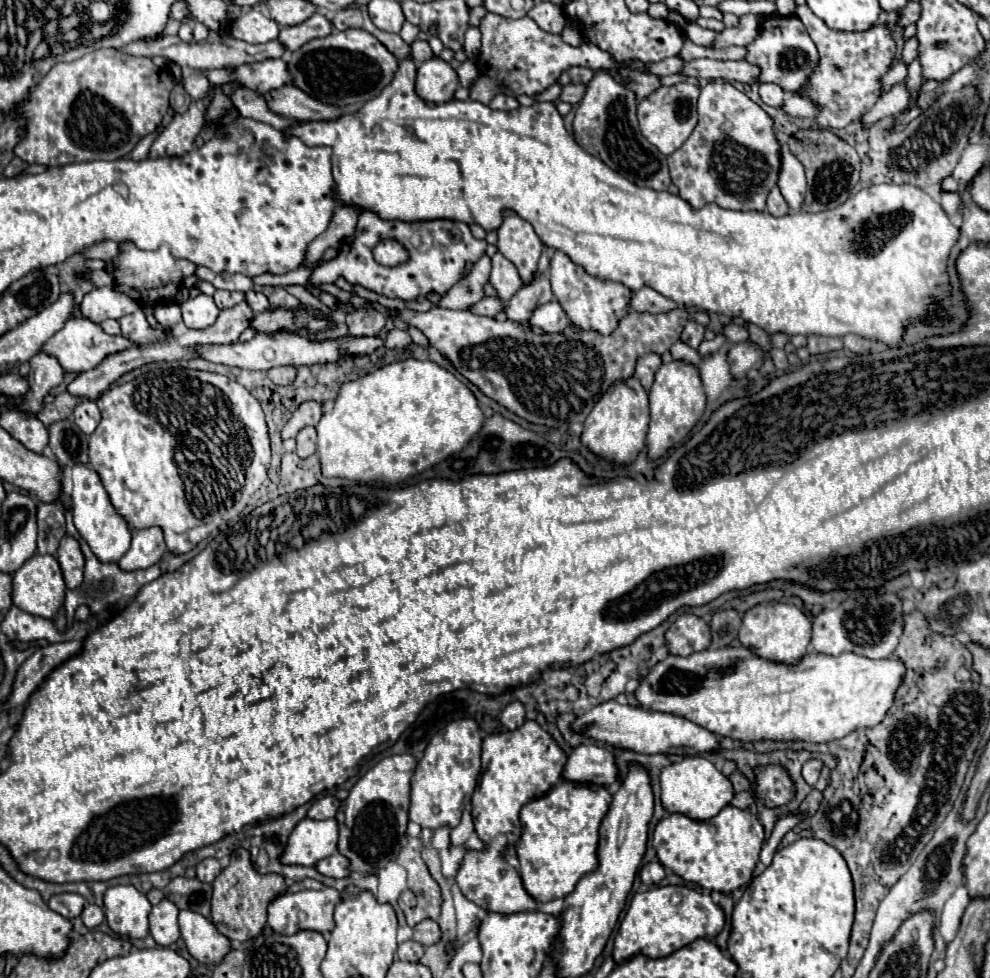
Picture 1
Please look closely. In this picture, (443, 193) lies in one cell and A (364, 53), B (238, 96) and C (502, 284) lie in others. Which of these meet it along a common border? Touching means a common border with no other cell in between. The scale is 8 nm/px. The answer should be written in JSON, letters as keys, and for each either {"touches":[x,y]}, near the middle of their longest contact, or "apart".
{"A":{"touches":[378,93]},"B":{"touches":[290,124]},"C":"apart"}

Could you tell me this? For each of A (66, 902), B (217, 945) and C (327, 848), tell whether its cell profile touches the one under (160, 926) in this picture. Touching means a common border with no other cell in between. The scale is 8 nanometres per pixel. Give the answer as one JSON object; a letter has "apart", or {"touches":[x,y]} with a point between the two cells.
{"A":"apart","B":{"touches":[178,925]},"C":"apart"}

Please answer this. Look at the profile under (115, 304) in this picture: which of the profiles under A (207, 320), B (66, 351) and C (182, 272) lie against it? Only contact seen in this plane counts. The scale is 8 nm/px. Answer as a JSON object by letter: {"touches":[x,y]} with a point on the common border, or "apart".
{"A":"apart","B":{"touches":[88,319]},"C":{"touches":[126,295]}}

